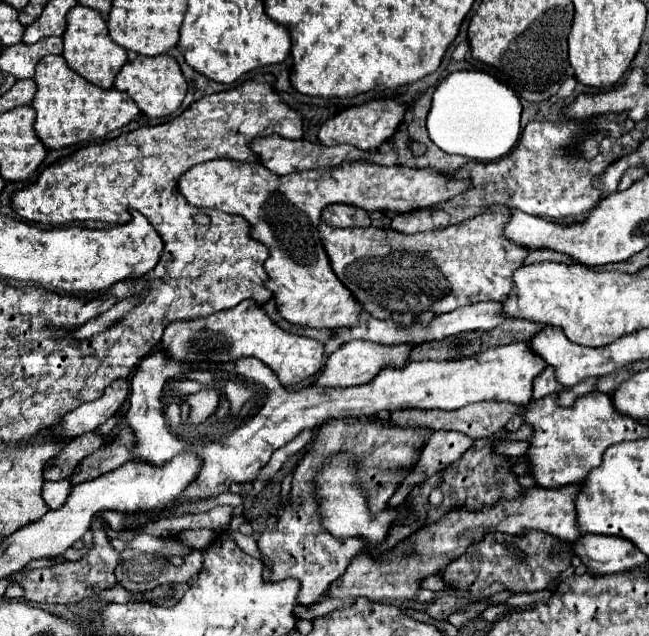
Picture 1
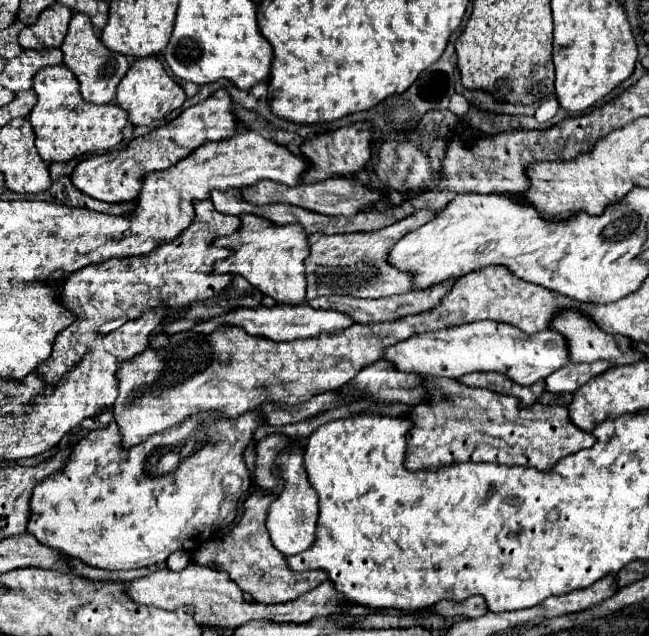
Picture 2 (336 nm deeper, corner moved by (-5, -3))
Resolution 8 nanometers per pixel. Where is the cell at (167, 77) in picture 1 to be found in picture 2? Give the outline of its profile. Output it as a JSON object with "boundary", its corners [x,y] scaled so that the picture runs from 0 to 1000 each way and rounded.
{"boundary":[[[239,88],[214,91],[202,101],[199,113],[190,119],[190,126],[180,135],[180,154],[177,154],[177,160],[190,173],[196,173],[205,198],[242,198],[267,173],[279,170],[285,157],[288,151],[282,138],[257,116],[254,104]]]}

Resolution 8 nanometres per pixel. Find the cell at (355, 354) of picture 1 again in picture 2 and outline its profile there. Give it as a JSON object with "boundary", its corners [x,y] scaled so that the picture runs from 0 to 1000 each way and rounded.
{"boundary":[[[726,506],[673,519],[661,525],[639,525],[612,538],[590,553],[590,566],[602,569],[612,585],[664,588],[686,594],[710,594],[726,585],[772,585],[803,607],[818,607],[843,594],[877,569],[874,531],[861,522],[831,522],[831,528],[806,528],[800,516],[772,506]]]}

